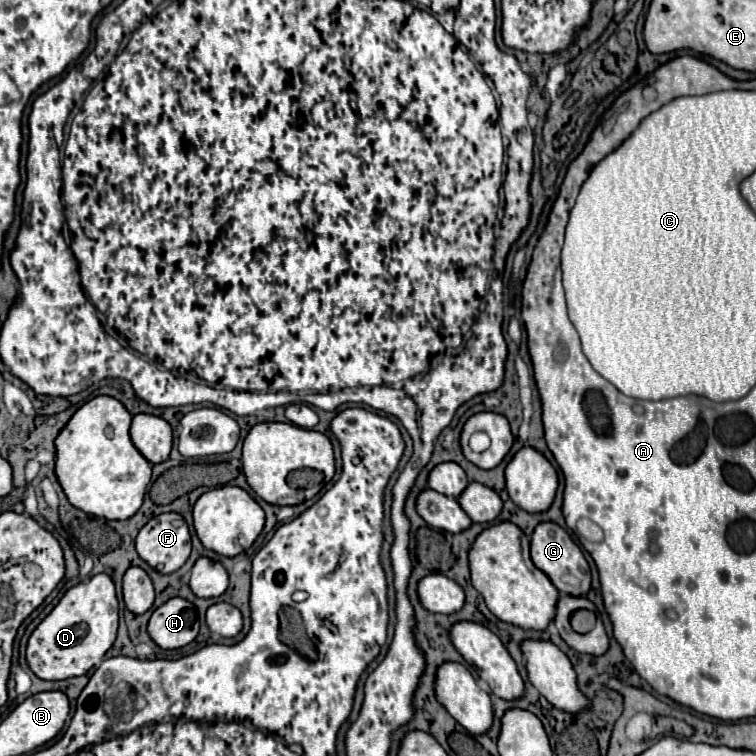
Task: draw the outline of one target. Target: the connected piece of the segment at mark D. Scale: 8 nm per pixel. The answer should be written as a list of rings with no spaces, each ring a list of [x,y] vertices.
[[[100,572],[100,574],[94,574],[92,578],[88,578],[86,582],[78,582],[76,586],[66,590],[64,596],[60,598],[60,602],[54,606],[54,610],[36,626],[36,630],[32,632],[28,646],[26,646],[28,666],[42,680],[64,680],[64,678],[72,678],[72,676],[82,676],[90,668],[100,664],[106,650],[114,644],[116,630],[118,630],[118,600],[116,600],[114,582],[108,574]]]

